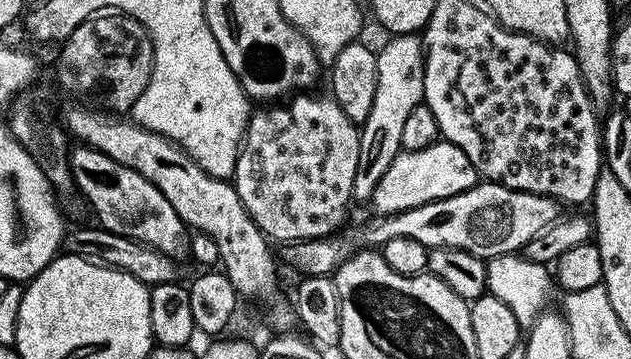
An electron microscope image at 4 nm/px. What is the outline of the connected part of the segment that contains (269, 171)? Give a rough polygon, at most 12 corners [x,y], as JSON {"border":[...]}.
{"border":[[334,96],[252,111],[233,177],[272,241],[344,227],[359,128]]}

